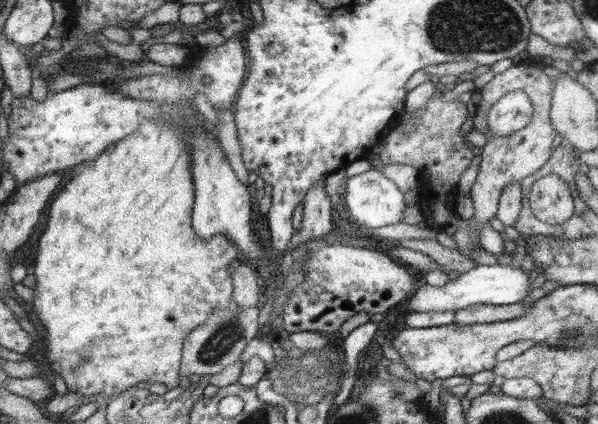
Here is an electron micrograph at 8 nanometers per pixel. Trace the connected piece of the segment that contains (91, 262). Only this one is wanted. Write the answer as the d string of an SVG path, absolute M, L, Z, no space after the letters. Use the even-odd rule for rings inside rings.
M237 34L227 39L223 46L217 48L203 48L202 46L195 46L197 50L191 51L191 61L187 61L184 66L175 66L185 70L187 74L186 80L179 80L177 78L153 74L145 78L133 78L122 80L117 78L116 89L121 94L127 95L131 98L136 98L141 101L157 101L159 104L165 103L175 105L180 112L178 115L182 118L180 124L174 124L170 116L160 114L158 118L146 118L135 130L135 133L123 141L115 143L109 150L102 152L97 158L91 161L83 162L77 165L73 177L65 186L63 190L59 191L59 198L55 198L51 202L49 220L45 226L39 240L37 240L37 256L35 256L35 264L33 264L33 274L37 279L37 286L33 287L33 306L35 307L35 314L41 320L41 324L45 326L45 338L41 341L41 352L45 356L45 362L51 370L51 374L61 374L67 390L82 394L85 401L103 400L115 397L121 392L125 392L132 386L150 385L158 382L165 384L168 388L169 396L175 395L179 391L179 381L181 376L182 364L182 349L185 348L183 340L187 340L189 334L197 329L199 326L206 324L210 320L210 316L215 308L226 308L232 304L231 292L234 284L231 284L231 274L227 270L229 262L233 258L237 259L237 245L232 240L227 240L223 234L216 234L209 239L199 238L195 230L191 230L191 208L194 208L194 181L191 160L194 158L191 155L191 147L189 147L189 138L193 138L193 131L201 129L205 134L209 134L207 127L205 127L206 120L199 114L193 98L195 94L205 94L210 100L211 104L216 108L227 108L231 103L237 100L238 94L242 90L243 82L247 78L247 68L245 66L245 55L247 50L243 47L242 41L244 36ZM208 76L210 84L204 84L203 78Z

